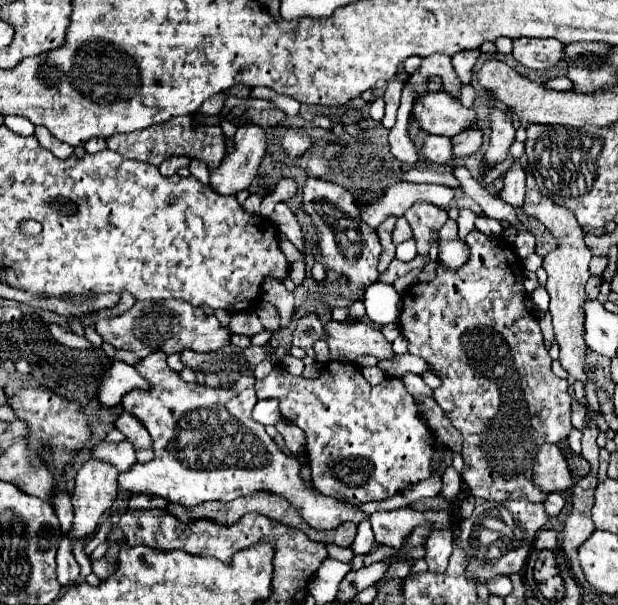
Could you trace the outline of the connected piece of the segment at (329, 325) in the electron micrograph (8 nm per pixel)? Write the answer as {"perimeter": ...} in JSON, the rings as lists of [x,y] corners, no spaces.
{"perimeter":[[[330,320],[326,322],[324,330],[328,332],[326,342],[334,360],[354,362],[354,358],[362,354],[370,354],[378,360],[392,360],[396,356],[392,344],[384,338],[380,328],[376,328],[370,322],[344,324]]]}

